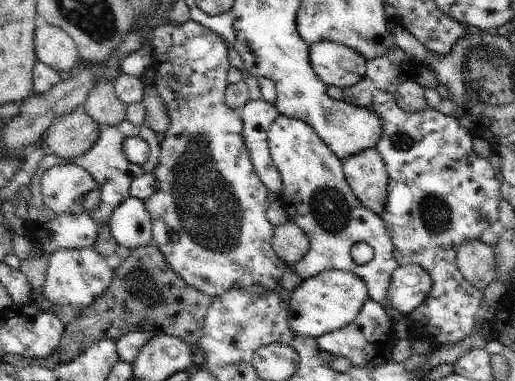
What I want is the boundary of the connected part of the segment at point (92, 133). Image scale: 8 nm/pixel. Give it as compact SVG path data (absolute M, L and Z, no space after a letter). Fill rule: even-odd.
M82 109L61 115L45 131L45 152L64 159L80 157L97 142L99 126Z

